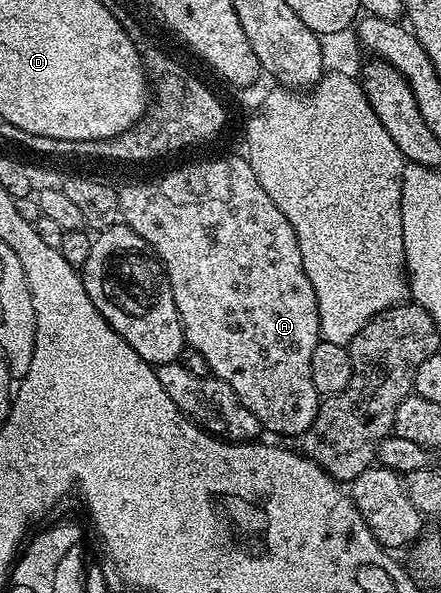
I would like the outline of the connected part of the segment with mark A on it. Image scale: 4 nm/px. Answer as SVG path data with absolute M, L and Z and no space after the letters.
M247 157L212 158L209 162L192 162L184 170L184 178L176 174L173 178L164 178L161 182L136 182L125 190L119 191L120 217L123 225L129 226L146 244L152 248L152 253L164 263L164 271L168 277L170 288L174 292L174 304L178 308L180 323L184 329L184 341L189 347L202 352L211 377L221 378L230 388L234 388L234 396L242 400L254 416L258 416L261 427L272 434L285 434L292 438L302 436L314 424L314 416L318 412L322 395L314 388L312 375L312 357L314 348L321 342L320 321L318 320L318 300L314 296L314 286L306 276L306 268L302 268L302 252L298 248L298 236L282 216L278 204L266 196L266 188L258 184L258 176L254 176L254 168L250 168Z

